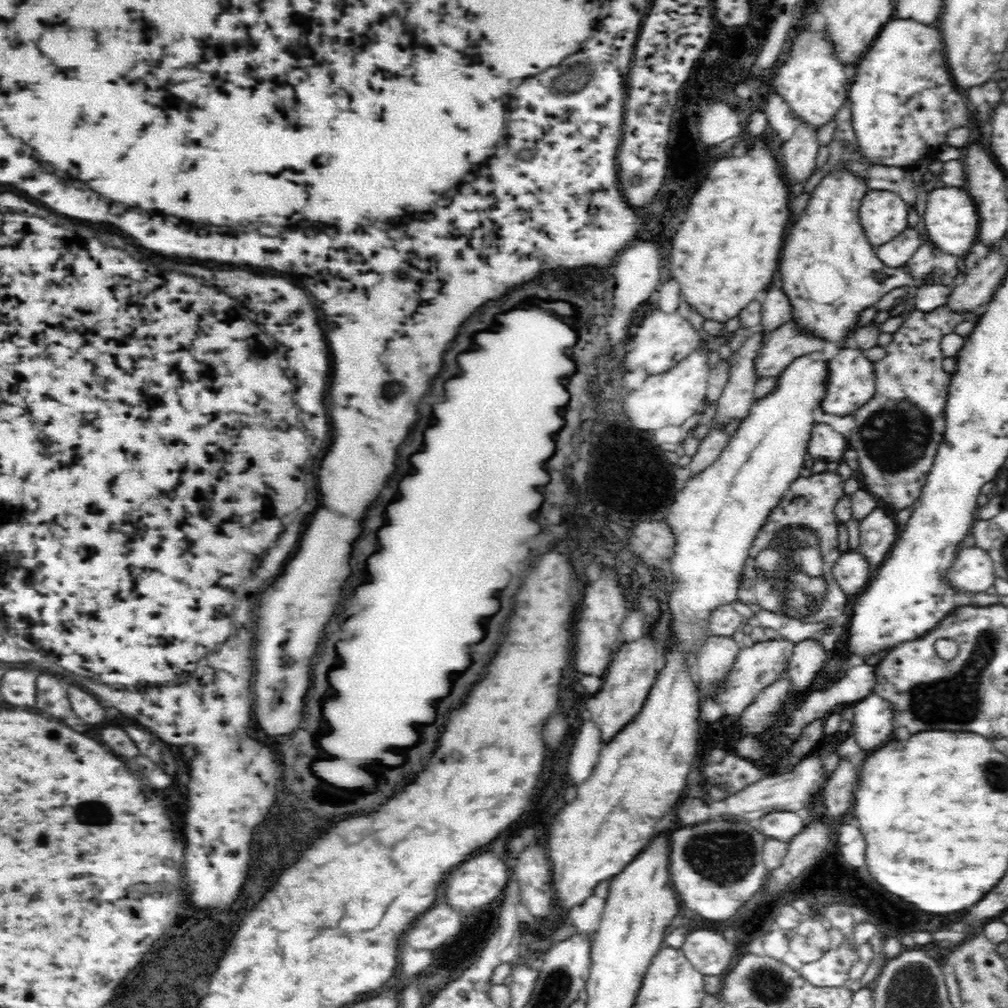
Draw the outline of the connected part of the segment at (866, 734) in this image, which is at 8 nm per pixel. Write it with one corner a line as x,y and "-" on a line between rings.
872,694
871,696
863,698
860,702
856,702
852,706
852,709
854,712
854,719
851,722
852,727
849,734
853,737
855,743
858,744
862,750
864,750
864,752
874,752
874,750
878,750
882,744
886,744
886,742
890,740
890,734
892,734
892,720
890,720
890,714
894,716
894,713
890,712
890,710
892,710
891,704
890,708
888,708
888,704
885,700
882,700
882,698

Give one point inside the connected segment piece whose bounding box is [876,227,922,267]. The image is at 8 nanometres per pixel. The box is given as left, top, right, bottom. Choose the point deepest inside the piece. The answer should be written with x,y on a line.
898,252

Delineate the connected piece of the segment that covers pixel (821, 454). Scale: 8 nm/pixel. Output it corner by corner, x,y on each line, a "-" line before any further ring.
815,423
806,445
806,456
814,462
842,462
848,449
844,435
826,423

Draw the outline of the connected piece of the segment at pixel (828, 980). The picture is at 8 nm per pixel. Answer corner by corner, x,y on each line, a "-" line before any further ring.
840,943
837,948
824,953
824,956
812,964
804,964
800,970
800,976
810,984
818,987
845,986
849,979
850,968
858,960
859,955
853,952
853,948

